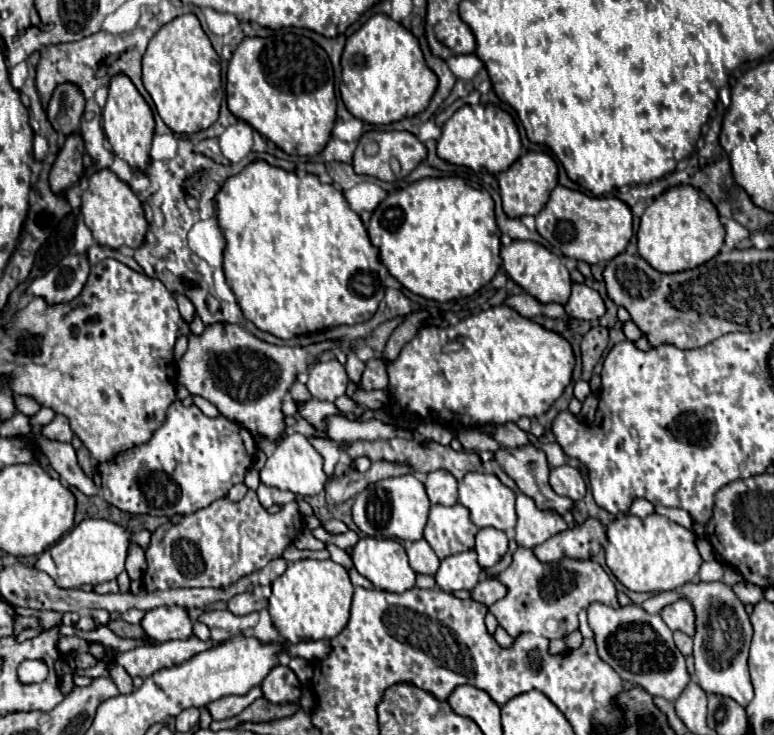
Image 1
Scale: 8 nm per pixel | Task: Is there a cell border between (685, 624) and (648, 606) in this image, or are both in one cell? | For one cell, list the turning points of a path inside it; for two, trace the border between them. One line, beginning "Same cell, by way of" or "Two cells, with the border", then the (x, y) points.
Two cells, with the border (658, 612), (659, 610), (662, 610), (664, 607), (666, 607), (666, 605), (674, 603), (674, 601), (683, 598)

